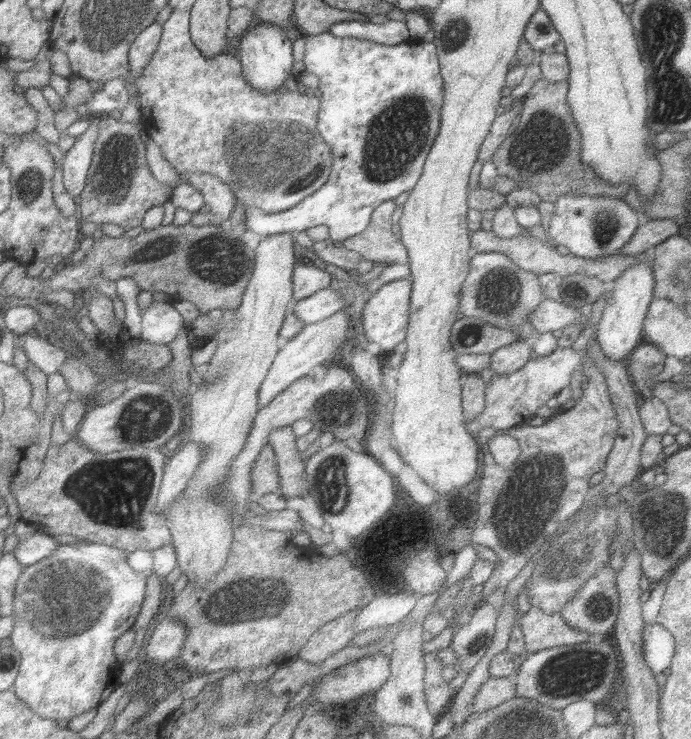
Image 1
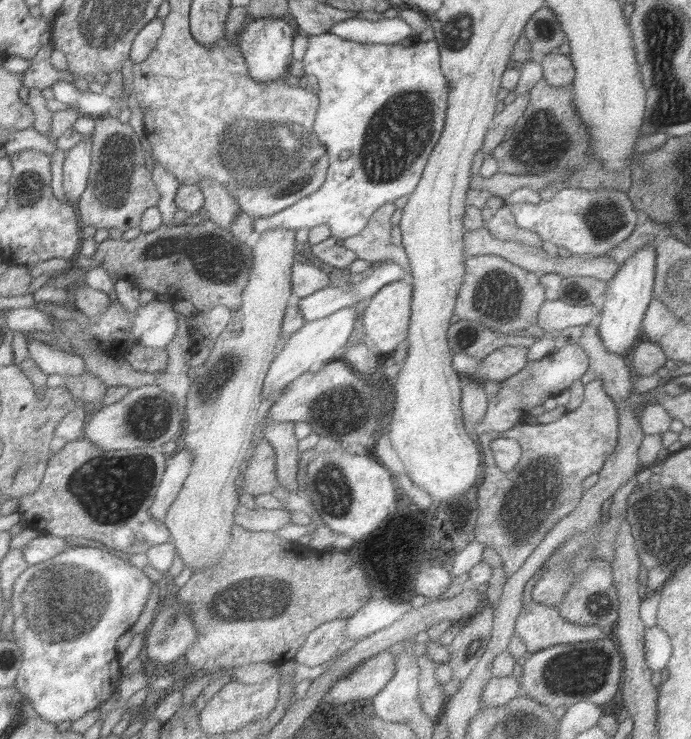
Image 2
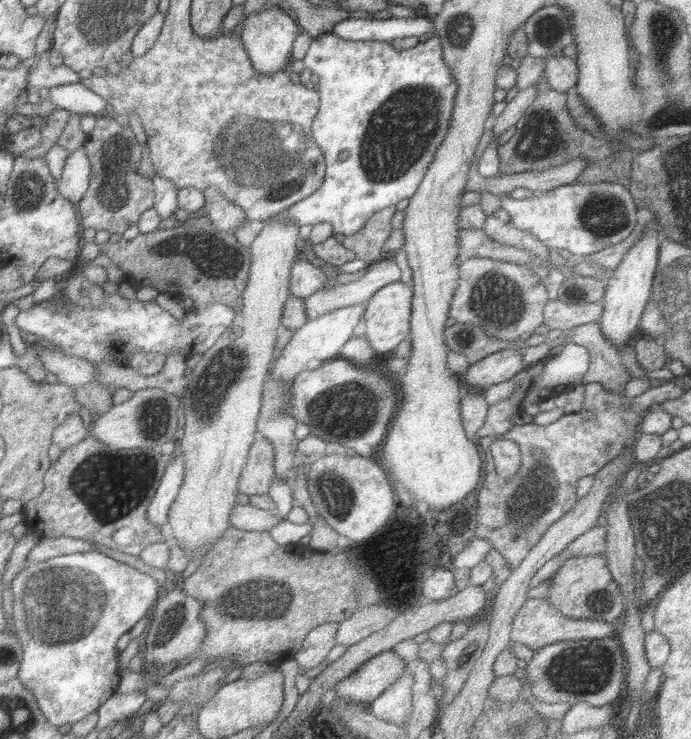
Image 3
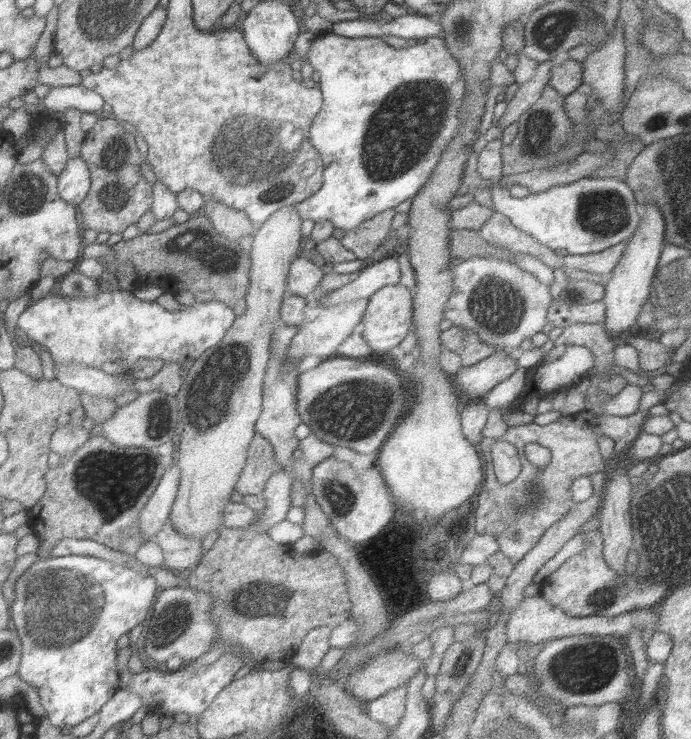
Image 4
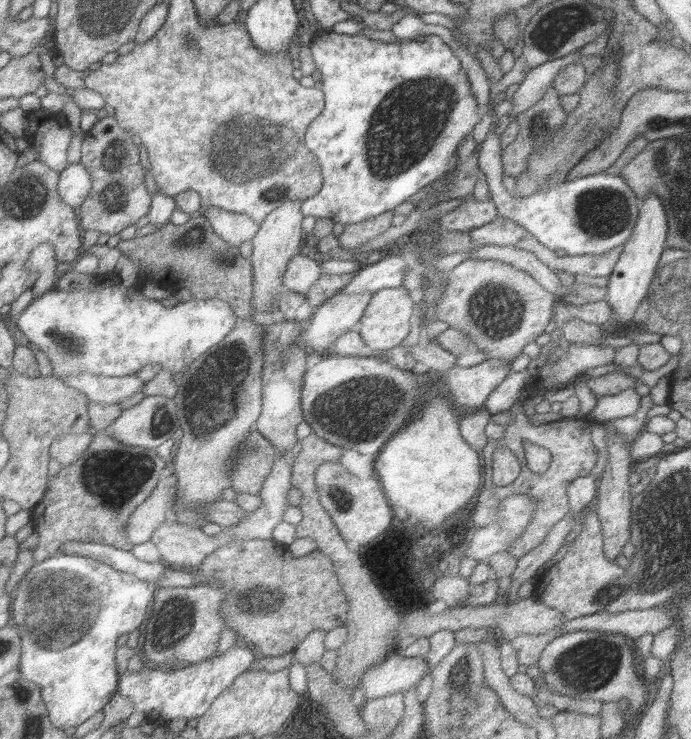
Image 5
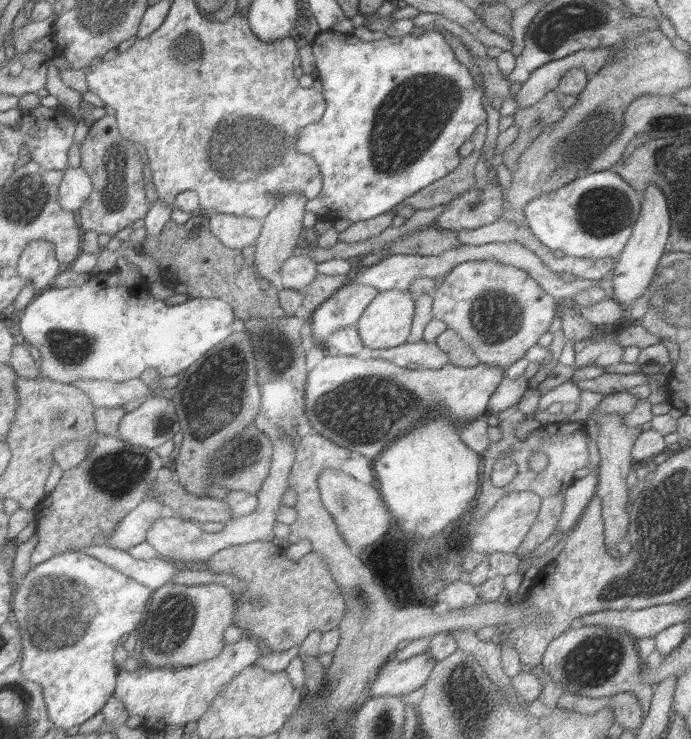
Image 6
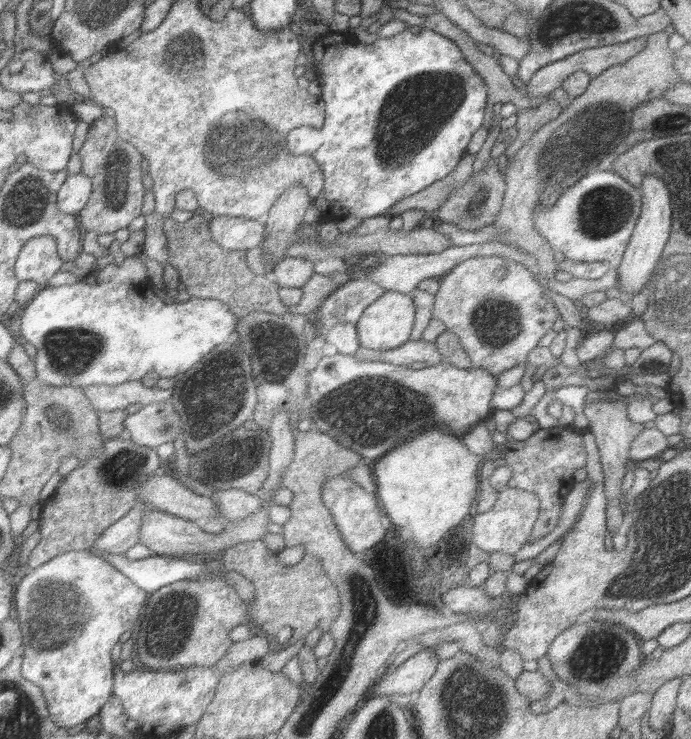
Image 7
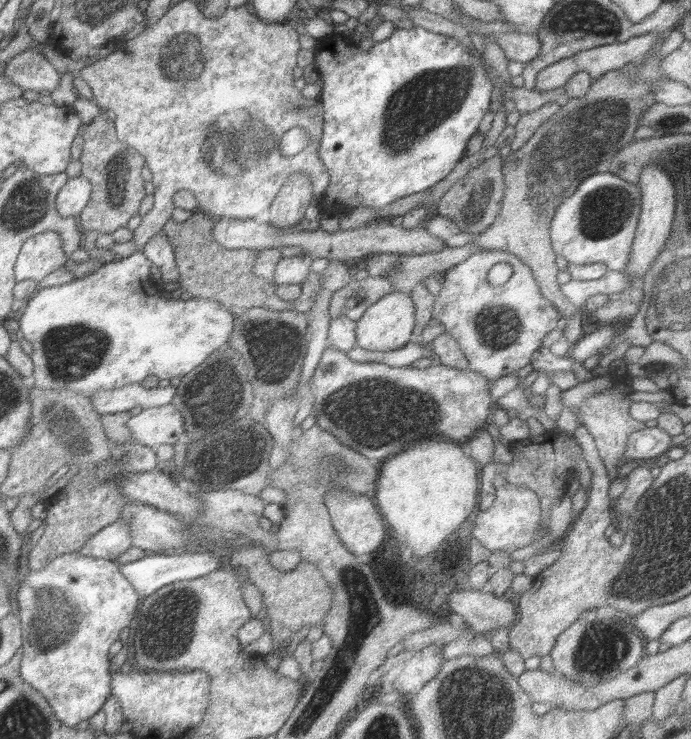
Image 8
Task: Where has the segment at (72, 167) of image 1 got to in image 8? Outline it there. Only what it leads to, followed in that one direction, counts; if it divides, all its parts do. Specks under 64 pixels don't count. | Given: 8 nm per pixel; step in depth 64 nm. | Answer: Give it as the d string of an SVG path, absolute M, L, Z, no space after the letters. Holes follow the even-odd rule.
M83 174L79 178L71 178L69 184L59 194L59 212L65 218L81 218L89 202L93 200L93 184Z

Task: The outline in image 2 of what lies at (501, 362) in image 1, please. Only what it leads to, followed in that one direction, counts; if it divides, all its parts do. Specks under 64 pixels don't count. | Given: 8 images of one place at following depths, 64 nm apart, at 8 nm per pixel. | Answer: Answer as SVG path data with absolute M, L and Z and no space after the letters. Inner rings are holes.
M503 346L499 350L493 350L485 360L479 372L475 376L469 376L475 382L481 382L487 386L487 382L503 382L511 376L517 376L527 364L527 348L521 346Z

